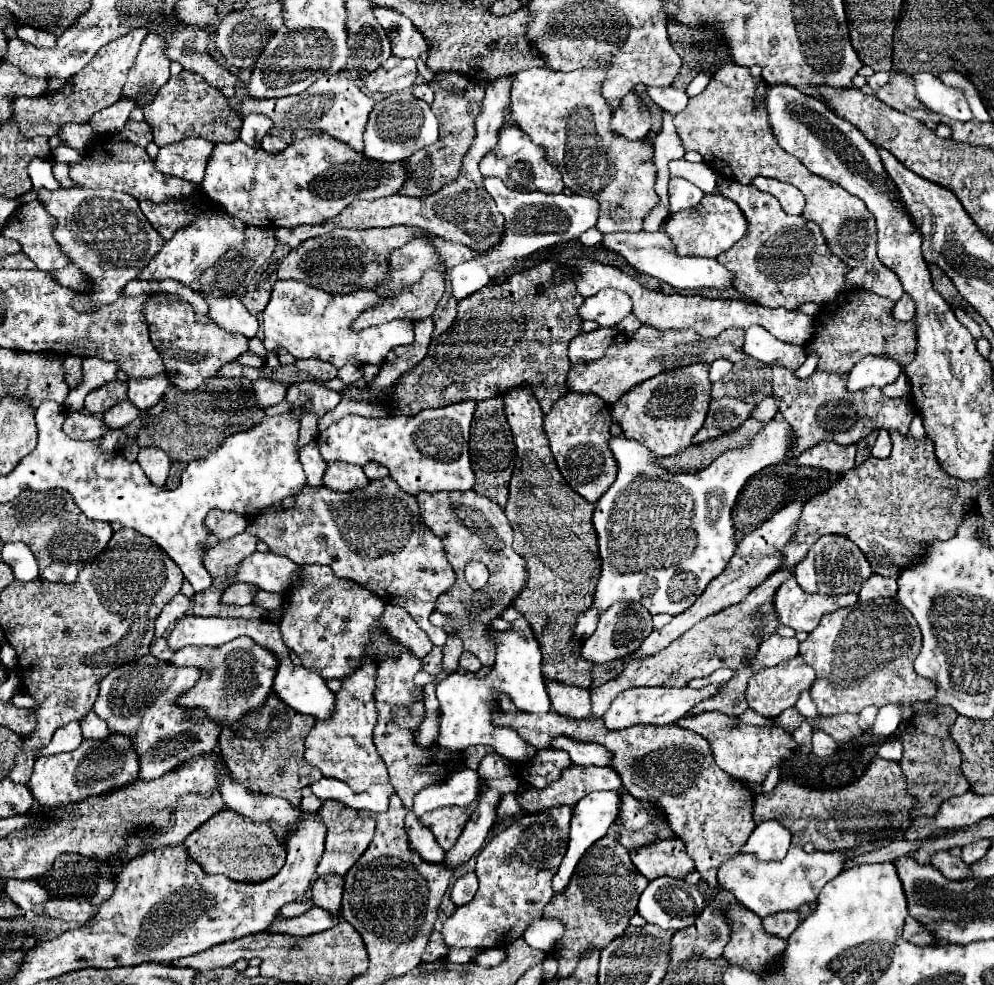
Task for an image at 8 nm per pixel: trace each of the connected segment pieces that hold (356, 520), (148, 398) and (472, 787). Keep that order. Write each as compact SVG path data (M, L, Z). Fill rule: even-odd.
M385 476L379 480L371 480L367 488L355 488L355 492L331 492L331 488L325 486L311 488L309 484L305 484L299 494L293 496L293 500L295 504L291 508L283 508L283 512L265 512L263 516L251 520L247 524L247 532L263 540L273 554L287 556L301 566L327 564L333 568L333 574L337 578L347 578L373 590L377 596L385 598L387 604L399 604L411 614L419 628L427 632L429 640L435 646L445 644L447 634L443 632L443 628L435 628L429 622L429 614L435 610L437 596L447 592L451 584L455 584L455 572L445 558L441 540L433 536L427 524L423 524L423 516L419 516L419 504L415 496L403 492L399 484L391 480L391 476Z
M157 374L153 378L129 378L129 400L137 404L139 410L145 410L149 406L155 406L163 392L169 386L169 378L165 374Z
M469 768L459 774L451 774L447 784L441 784L441 808L443 806L465 807L478 795L479 776ZM457 784L457 786L455 786Z

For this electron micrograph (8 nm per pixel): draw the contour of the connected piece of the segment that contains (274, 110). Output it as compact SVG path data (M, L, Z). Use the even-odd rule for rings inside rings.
M335 74L335 76L321 76L307 92L297 96L287 96L279 100L255 100L247 98L243 100L241 108L237 110L239 116L247 116L249 112L263 112L273 120L273 126L279 130L315 130L315 132L329 132L337 140L347 142L357 152L363 152L363 128L367 126L367 116L371 108L375 106L375 100L369 98L359 90L353 80Z

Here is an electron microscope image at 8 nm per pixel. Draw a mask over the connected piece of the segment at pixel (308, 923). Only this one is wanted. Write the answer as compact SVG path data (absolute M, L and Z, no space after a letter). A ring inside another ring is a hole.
M311 908L309 912L297 916L297 918L289 918L289 920L275 920L269 928L269 932L281 932L281 934L291 934L291 936L309 936L315 932L323 932L327 928L333 928L335 924L339 924L341 916L335 914L331 916L331 912L323 912L323 908Z

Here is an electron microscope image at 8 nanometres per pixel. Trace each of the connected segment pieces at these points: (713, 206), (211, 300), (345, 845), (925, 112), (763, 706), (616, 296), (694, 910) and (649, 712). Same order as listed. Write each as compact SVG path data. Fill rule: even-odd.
M705 194L699 204L689 210L671 214L663 230L673 238L673 244L681 256L709 256L717 258L721 252L729 250L747 230L747 220L739 206L721 194Z
M199 292L207 300L209 306L209 318L217 322L221 328L227 328L229 332L239 332L247 338L253 338L257 334L259 322L253 318L243 302L237 296L207 296L205 292Z
M327 800L323 802L323 806L319 808L317 816L321 818L321 822L325 824L327 828L327 840L325 840L325 852L317 864L317 874L323 876L323 874L345 874L355 862L357 858L367 850L369 842L373 840L373 830L375 830L375 820L371 818L365 818L361 820L357 816L357 810L353 808L347 808L339 802L333 802L333 800Z
M889 72L889 82L881 86L875 96L885 102L887 106L905 112L911 118L927 120L933 118L933 112L915 96L915 84L911 84L911 74L907 72Z
M795 656L795 660L787 660L783 664L777 664L775 668L763 668L763 672L755 674L749 680L747 686L747 704L749 708L753 708L755 712L767 716L767 718L775 718L777 714L781 714L785 708L795 706L795 702L799 700L803 690L809 690L811 684L815 682L815 670L801 658Z
M605 288L595 296L589 296L579 308L583 320L595 320L599 326L617 326L625 316L631 314L631 298L619 290Z
M659 876L655 880L651 880L647 884L647 888L643 890L641 898L639 898L639 908L637 912L649 922L649 924L657 924L663 930L681 930L687 928L695 922L695 916L699 916L699 912L705 908L703 896L697 892L695 886L685 884L679 878L669 878L669 876Z
M707 686L701 690L691 690L691 688L629 688L621 692L611 708L603 716L603 724L607 730L623 730L635 724L671 724L677 722L689 708L693 708L699 700L705 700L713 696L719 690L719 686Z

